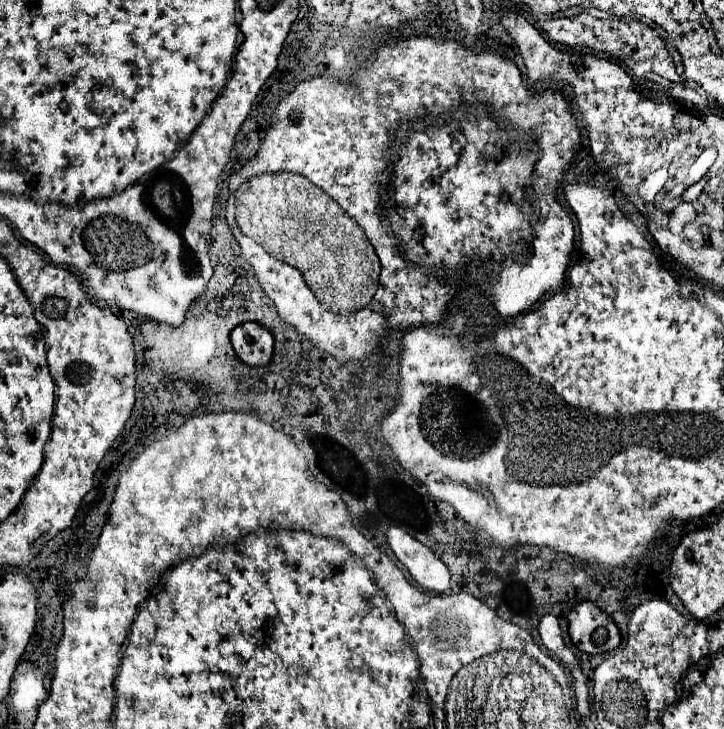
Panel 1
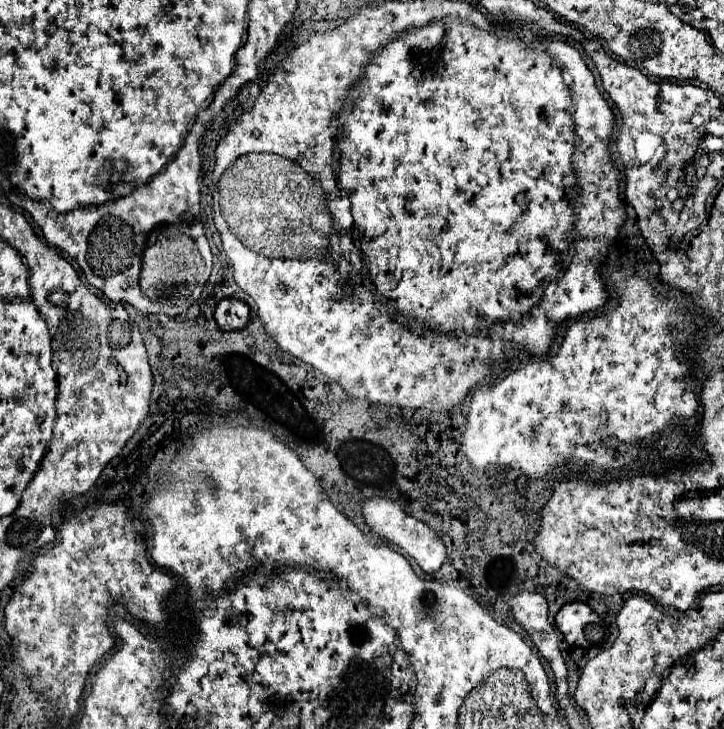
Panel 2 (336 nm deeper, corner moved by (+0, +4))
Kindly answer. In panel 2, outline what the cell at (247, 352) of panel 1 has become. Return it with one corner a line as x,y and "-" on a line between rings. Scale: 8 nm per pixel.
224,299
216,307
214,317
222,331
238,331
248,325
250,311
248,311
248,305
238,299

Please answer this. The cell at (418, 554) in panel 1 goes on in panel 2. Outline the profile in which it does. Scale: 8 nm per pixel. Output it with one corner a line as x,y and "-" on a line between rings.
382,497
366,499
366,503
364,503
364,521
376,535
380,535
382,539
402,547
412,559
416,559
416,563
422,567
424,573
436,573
442,567
442,563
446,559
444,543
438,539
438,535
426,523
406,515
398,503
390,501
390,499
382,499

